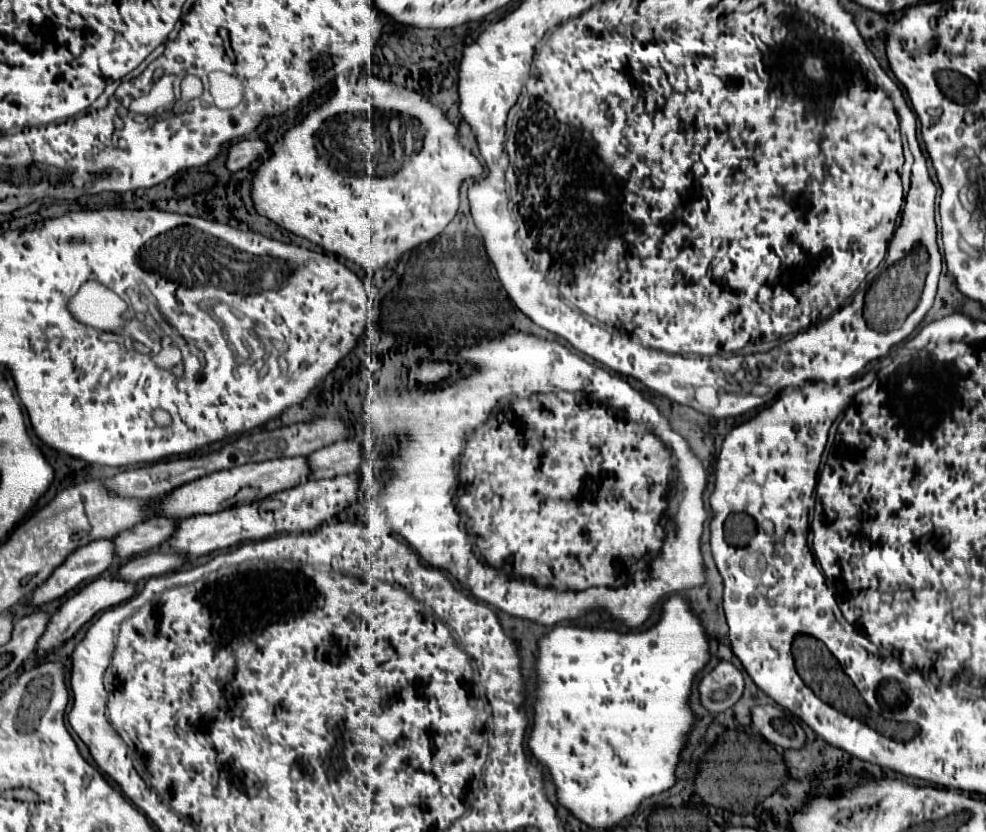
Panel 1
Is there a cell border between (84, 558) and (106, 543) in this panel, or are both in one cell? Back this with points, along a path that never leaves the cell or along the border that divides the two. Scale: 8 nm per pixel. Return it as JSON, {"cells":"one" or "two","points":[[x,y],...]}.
{"cells":"one","points":[[94,550]]}

